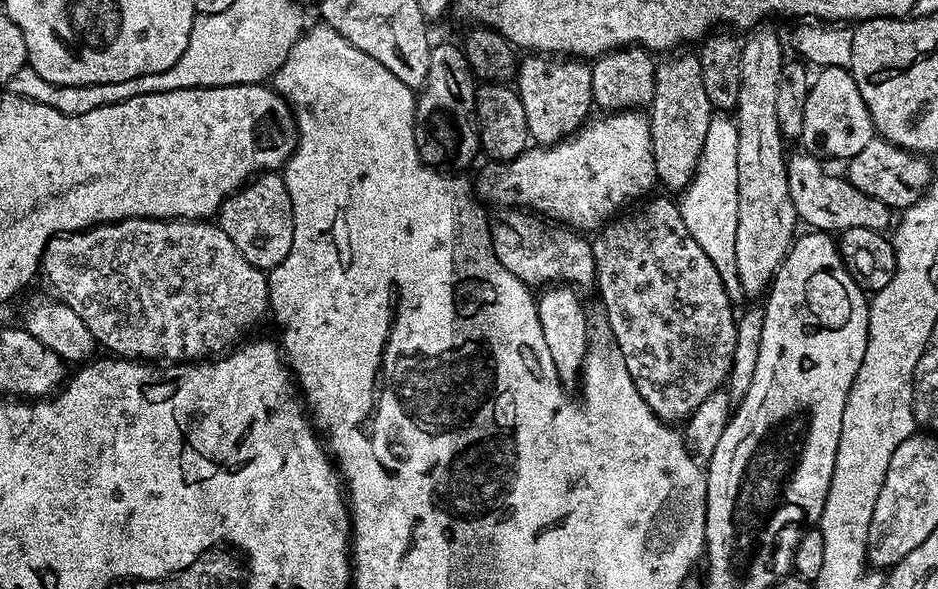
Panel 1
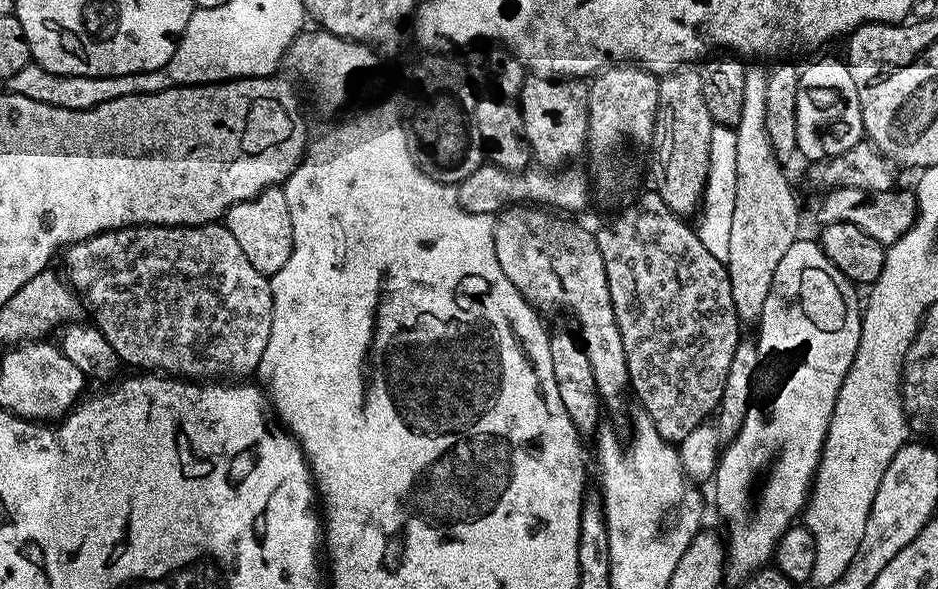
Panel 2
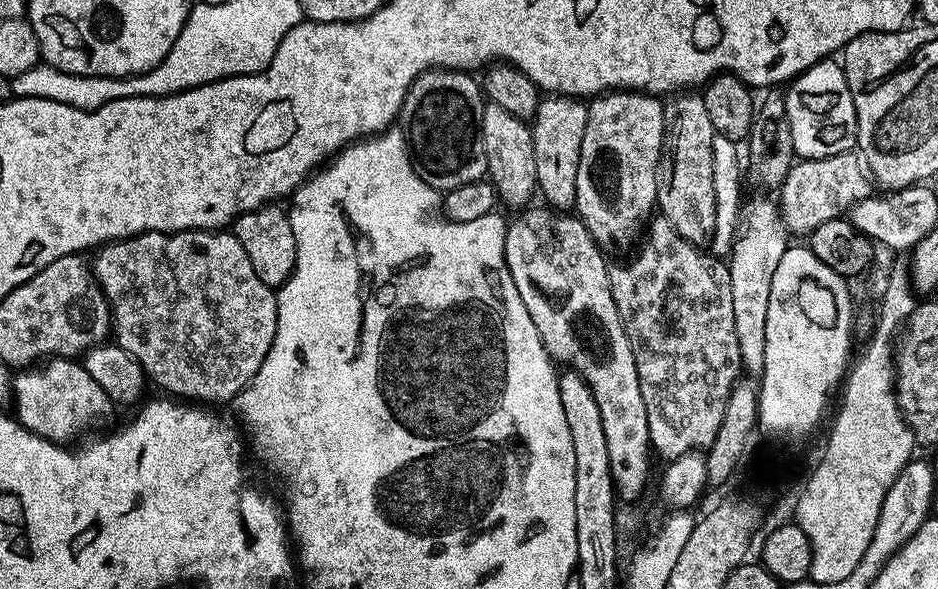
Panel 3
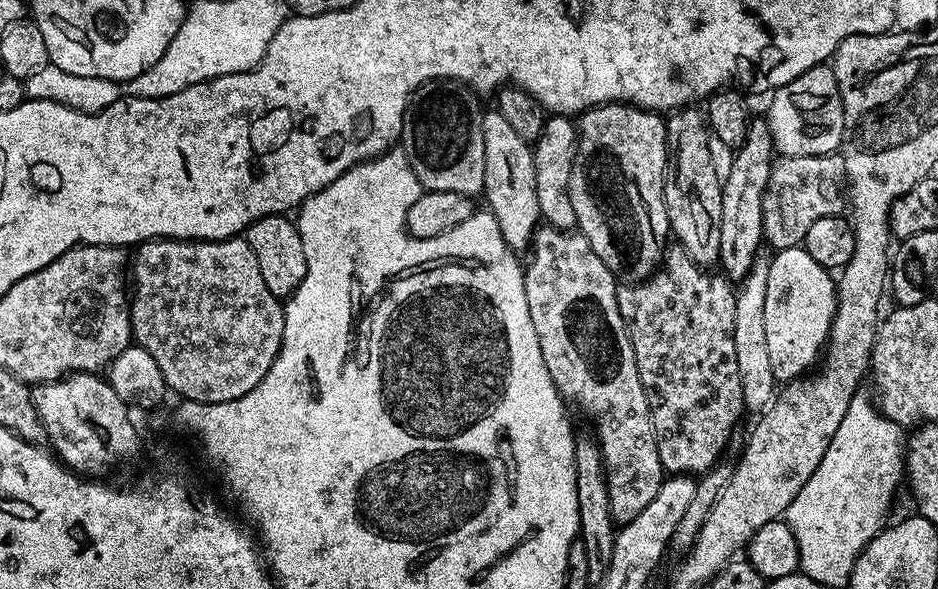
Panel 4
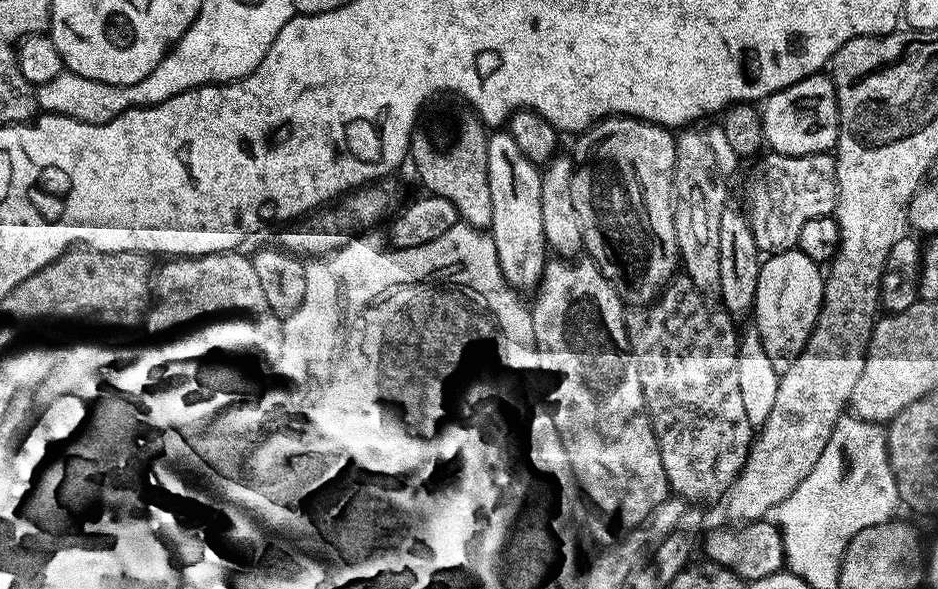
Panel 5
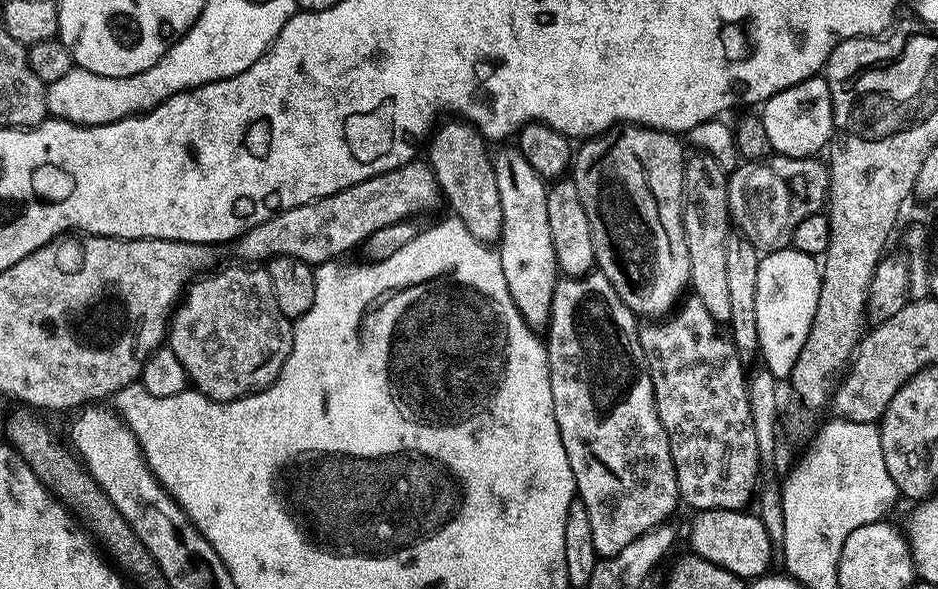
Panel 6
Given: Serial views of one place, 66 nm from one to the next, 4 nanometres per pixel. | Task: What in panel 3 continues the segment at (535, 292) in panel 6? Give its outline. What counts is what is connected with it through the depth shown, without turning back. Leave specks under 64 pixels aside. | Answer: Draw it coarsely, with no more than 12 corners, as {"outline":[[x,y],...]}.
{"outline":[[488,102],[487,179],[501,205],[537,195],[534,138],[525,121]]}

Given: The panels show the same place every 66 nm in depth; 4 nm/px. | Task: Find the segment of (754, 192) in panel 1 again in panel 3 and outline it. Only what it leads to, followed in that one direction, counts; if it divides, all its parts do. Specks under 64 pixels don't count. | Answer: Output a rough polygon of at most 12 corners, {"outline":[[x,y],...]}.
{"outline":[[775,199],[738,212],[726,263],[745,373],[766,360],[770,282],[790,246]]}

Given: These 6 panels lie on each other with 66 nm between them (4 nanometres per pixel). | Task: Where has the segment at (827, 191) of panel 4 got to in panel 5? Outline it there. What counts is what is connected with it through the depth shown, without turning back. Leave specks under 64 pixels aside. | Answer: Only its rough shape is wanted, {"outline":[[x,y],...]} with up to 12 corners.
{"outline":[[832,152],[764,154],[748,184],[761,253],[791,252],[840,193]]}

